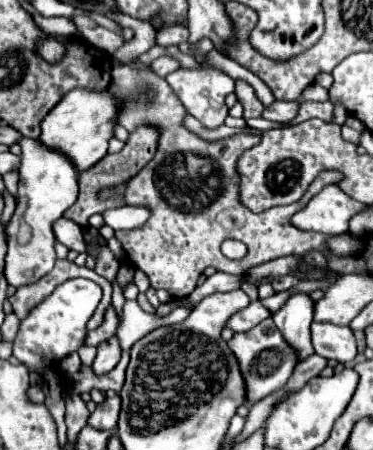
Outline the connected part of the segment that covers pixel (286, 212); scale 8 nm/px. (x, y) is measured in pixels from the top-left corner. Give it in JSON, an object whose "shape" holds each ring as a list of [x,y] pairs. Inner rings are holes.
{"shape":[[[124,64],[114,66],[112,84],[108,90],[122,98],[122,114],[118,114],[118,124],[122,124],[128,132],[134,132],[138,126],[154,126],[160,130],[156,156],[134,178],[128,180],[124,190],[124,200],[128,204],[150,206],[150,222],[146,222],[142,230],[116,232],[126,258],[134,268],[148,276],[152,288],[164,288],[172,298],[186,298],[192,294],[198,276],[208,266],[214,266],[220,272],[244,276],[252,266],[274,258],[302,254],[308,250],[326,252],[324,242],[328,236],[310,234],[290,226],[290,216],[306,206],[314,194],[330,184],[330,180],[336,180],[334,172],[326,170],[316,176],[296,204],[276,206],[262,214],[250,214],[250,210],[238,202],[238,174],[234,174],[234,166],[242,150],[248,150],[260,142],[258,134],[234,134],[216,142],[198,138],[194,132],[184,128],[182,120],[186,110],[168,82],[150,70],[130,68]],[[144,88],[152,88],[156,92],[156,100],[148,106],[144,102]],[[228,238],[240,240],[248,246],[248,254],[242,260],[232,262],[220,252],[220,244]]]}

